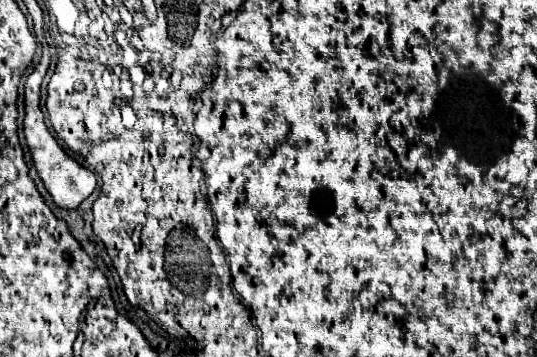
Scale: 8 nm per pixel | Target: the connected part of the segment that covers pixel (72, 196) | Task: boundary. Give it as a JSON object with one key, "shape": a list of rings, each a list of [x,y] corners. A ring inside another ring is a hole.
{"shape":[[[42,56],[40,64],[32,70],[32,74],[26,80],[26,86],[24,86],[24,110],[26,110],[26,116],[24,116],[24,134],[26,134],[28,146],[30,146],[32,158],[36,162],[36,168],[40,172],[40,178],[44,180],[44,186],[50,192],[54,204],[60,206],[60,208],[74,210],[74,208],[78,208],[94,192],[94,188],[96,188],[96,176],[88,168],[80,166],[74,158],[70,158],[64,152],[64,148],[54,140],[54,136],[48,132],[48,128],[44,124],[44,114],[40,110],[40,84],[42,84],[42,78],[44,78],[44,74],[48,70],[48,64],[50,64],[50,58]]]}

